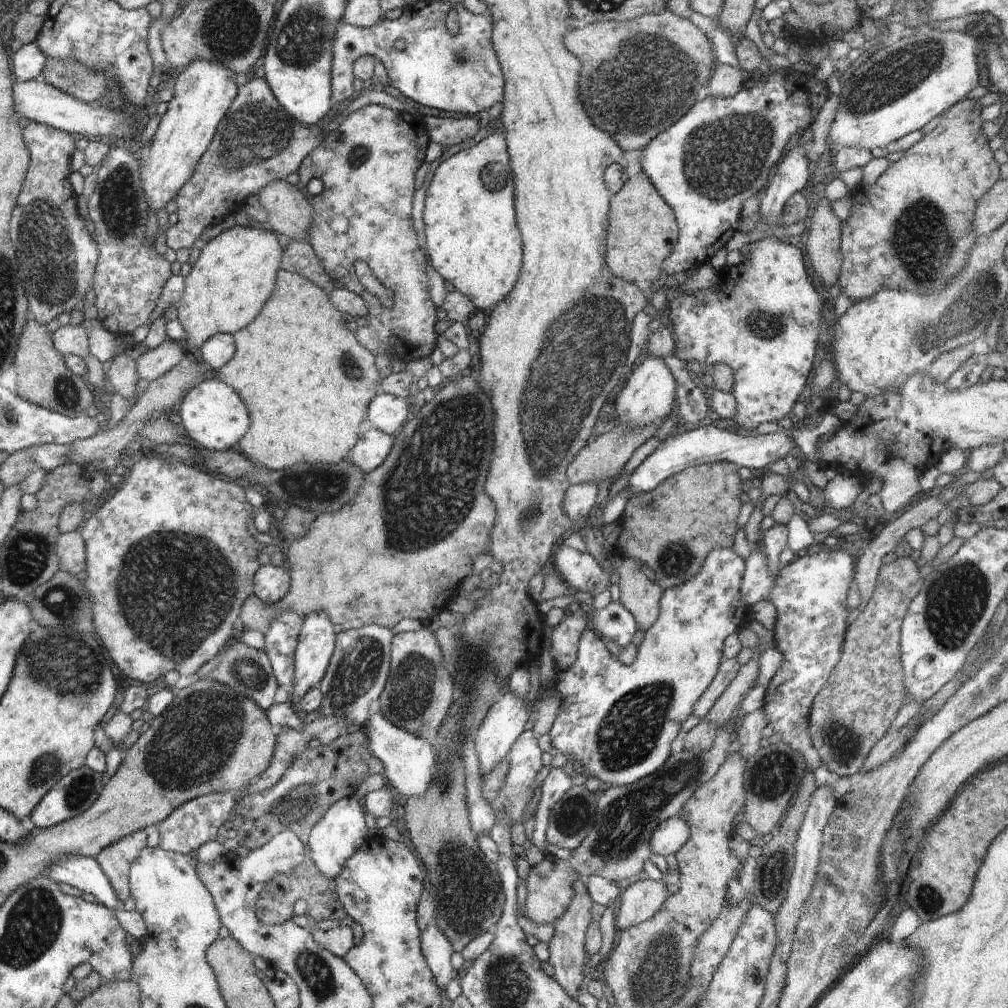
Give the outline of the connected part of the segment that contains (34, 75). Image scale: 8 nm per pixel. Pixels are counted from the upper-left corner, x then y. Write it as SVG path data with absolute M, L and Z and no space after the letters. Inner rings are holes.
M36 42L24 44L18 52L11 53L11 70L17 80L35 80L40 77L46 60L46 54L40 52Z

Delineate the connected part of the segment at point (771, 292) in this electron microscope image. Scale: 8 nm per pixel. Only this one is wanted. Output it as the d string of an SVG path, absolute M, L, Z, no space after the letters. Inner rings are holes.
M771 236L751 243L747 256L738 266L718 271L719 282L712 288L692 294L676 292L668 304L670 314L666 319L675 337L674 354L682 363L692 360L701 366L726 364L734 370L734 387L730 393L736 400L736 412L732 420L740 433L792 416L794 404L804 392L808 376L814 368L823 329L821 312L824 309L824 300L808 276L809 270L804 264L806 257L796 245Z

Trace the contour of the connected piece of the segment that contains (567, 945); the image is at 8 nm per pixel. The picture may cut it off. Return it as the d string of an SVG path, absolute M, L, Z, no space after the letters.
M576 876L574 878L574 882L572 882L572 890L573 890L573 896L572 896L572 902L568 904L568 907L566 908L566 912L558 918L553 924L554 928L556 929L554 931L554 936L552 937L552 940L547 943L547 946L549 947L549 962L552 965L552 968L554 968L554 980L566 990L566 994L569 996L572 996L574 1000L578 999L578 994L580 992L580 989L583 987L583 980L585 977L584 974L584 960L586 960L586 932L588 930L588 926L593 921L591 916L591 908L593 907L593 901L590 899L590 894L588 893L588 888L586 888L586 879L583 876Z

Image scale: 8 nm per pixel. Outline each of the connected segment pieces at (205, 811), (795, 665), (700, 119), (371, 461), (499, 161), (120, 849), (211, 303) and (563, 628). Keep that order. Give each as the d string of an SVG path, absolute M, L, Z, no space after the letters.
M224 791L223 793L203 795L195 800L186 802L186 804L182 804L164 822L157 826L160 838L159 848L196 857L202 844L217 840L218 830L220 830L222 825L228 824L230 812L234 810L238 799L239 795L237 793Z
M822 550L818 554L797 555L794 560L783 565L778 571L778 578L774 584L768 601L776 606L776 626L774 628L774 647L782 654L780 668L772 676L768 686L766 686L766 696L764 696L764 712L768 716L768 723L775 732L775 739L781 742L788 742L790 748L794 748L798 754L804 758L806 771L813 772L822 765L818 750L814 748L810 734L808 734L808 716L812 707L812 702L816 694L826 685L832 670L840 661L842 654L842 644L844 644L844 634L846 633L846 620L851 612L847 604L847 595L853 580L854 560L847 550Z
M792 71L790 74L770 74L766 80L747 80L732 98L704 97L694 103L690 112L680 122L658 134L643 150L640 158L642 171L670 208L679 228L679 238L672 254L664 260L662 272L680 278L687 270L693 270L708 262L730 239L740 231L743 202L761 196L771 179L774 167L785 153L784 147L798 132L814 122L829 89L825 82L813 73Z
M368 422L361 430L358 442L350 450L349 457L358 470L362 470L362 473L368 473L382 465L382 462L390 454L393 443L393 436L376 430Z
M498 132L492 136L488 134L487 138L472 148L450 156L436 168L424 202L427 258L444 281L464 294L480 312L506 299L518 281L522 269L523 247L514 214L514 174L510 168L506 142Z
M145 830L134 832L114 844L110 844L95 857L122 903L131 895L130 866L147 847L147 838L148 834Z
M234 226L206 244L192 271L185 278L185 290L178 300L178 323L186 331L187 351L202 348L206 340L218 333L234 336L249 326L270 298L278 270L281 269L283 248L273 231L252 226Z
M580 614L564 616L564 620L554 627L550 634L550 656L552 656L555 667L566 671L576 662L578 640L582 632L589 628L589 621L584 620Z

